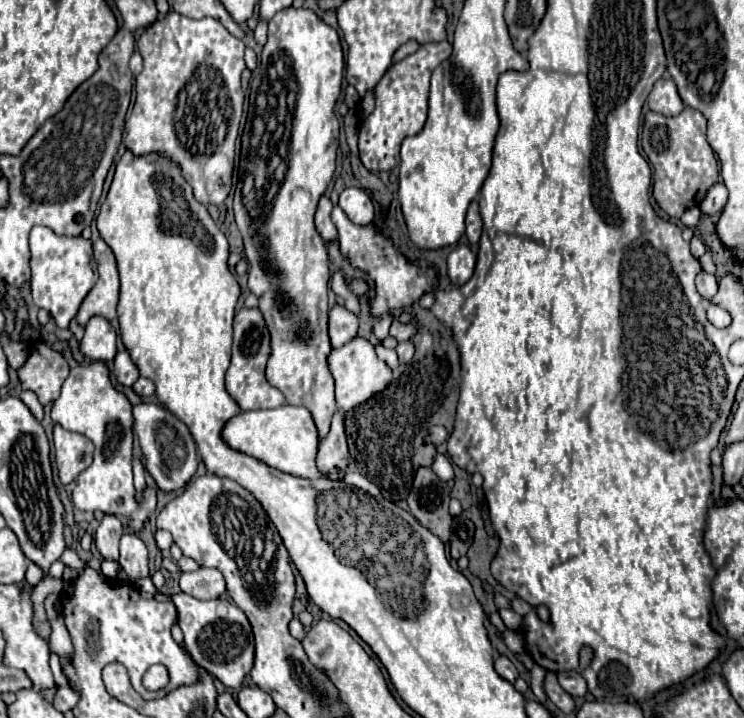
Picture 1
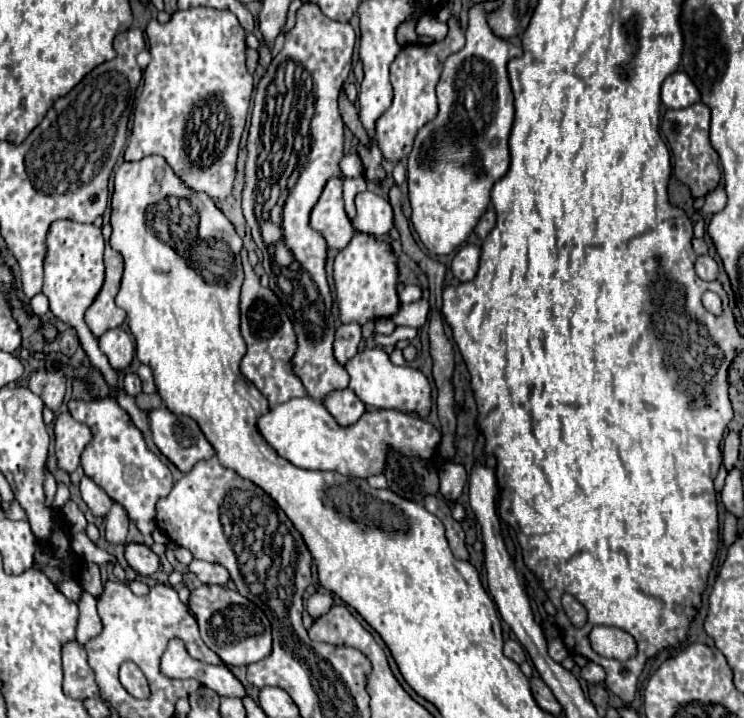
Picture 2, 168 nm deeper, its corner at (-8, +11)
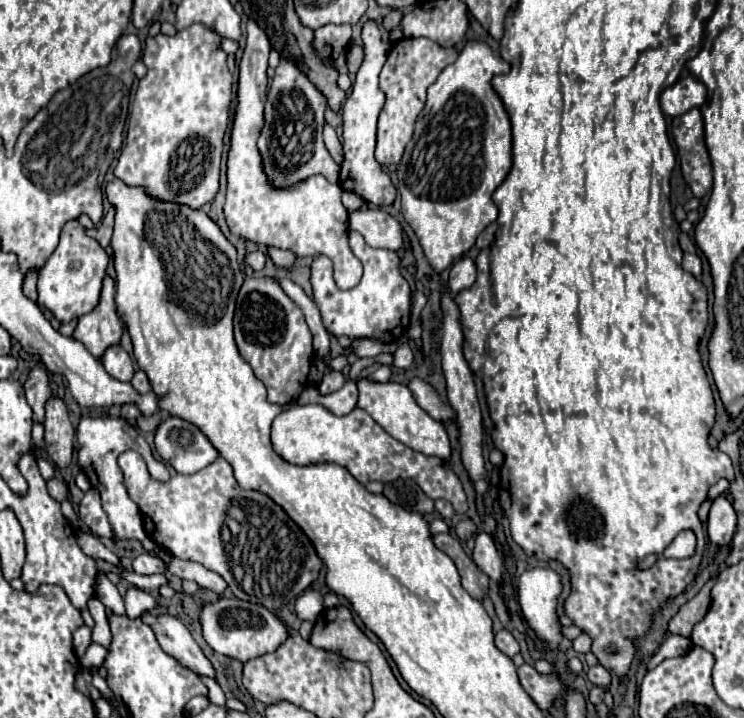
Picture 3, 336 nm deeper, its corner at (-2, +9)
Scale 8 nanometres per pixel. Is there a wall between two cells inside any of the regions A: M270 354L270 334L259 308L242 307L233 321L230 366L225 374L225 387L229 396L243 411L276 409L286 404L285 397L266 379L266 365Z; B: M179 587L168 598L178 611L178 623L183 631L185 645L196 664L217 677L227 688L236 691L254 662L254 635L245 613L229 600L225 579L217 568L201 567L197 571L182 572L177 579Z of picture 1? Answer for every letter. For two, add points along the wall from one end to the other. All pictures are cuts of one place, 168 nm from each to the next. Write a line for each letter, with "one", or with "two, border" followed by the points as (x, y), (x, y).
A: one
B: two, border (178, 590), (200, 599), (225, 596)

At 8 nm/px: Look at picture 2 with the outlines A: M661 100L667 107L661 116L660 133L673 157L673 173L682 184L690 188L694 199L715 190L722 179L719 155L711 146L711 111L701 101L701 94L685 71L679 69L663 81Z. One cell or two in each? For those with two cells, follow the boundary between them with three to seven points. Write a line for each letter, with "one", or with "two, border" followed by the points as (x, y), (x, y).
A: two, border (699, 101), (687, 107), (667, 109)

